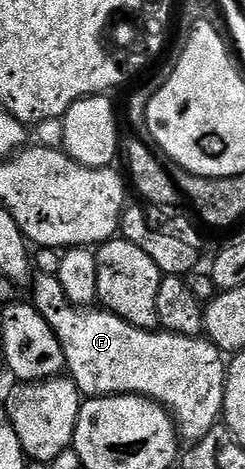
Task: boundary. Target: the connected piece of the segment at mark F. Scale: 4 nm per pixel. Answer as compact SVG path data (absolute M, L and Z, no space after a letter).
M37 272L31 282L31 300L61 301L60 311L43 312L44 318L62 344L67 376L80 388L85 398L119 397L122 393L134 393L138 397L148 397L163 405L172 415L176 423L178 437L181 442L195 443L204 440L207 433L221 420L224 412L224 392L226 391L226 357L217 345L203 336L183 337L163 331L139 329L126 323L118 315L105 309L79 307L70 304L66 291L62 291L59 276Z

